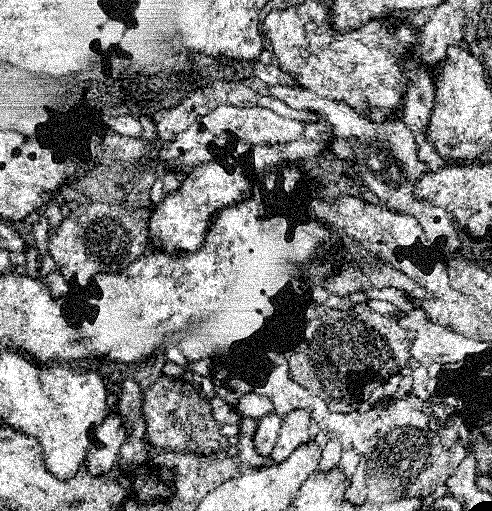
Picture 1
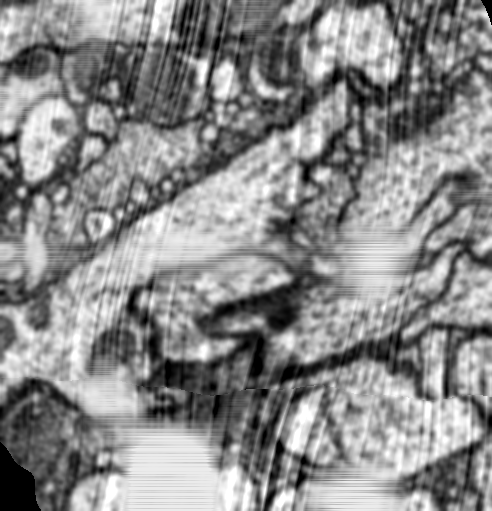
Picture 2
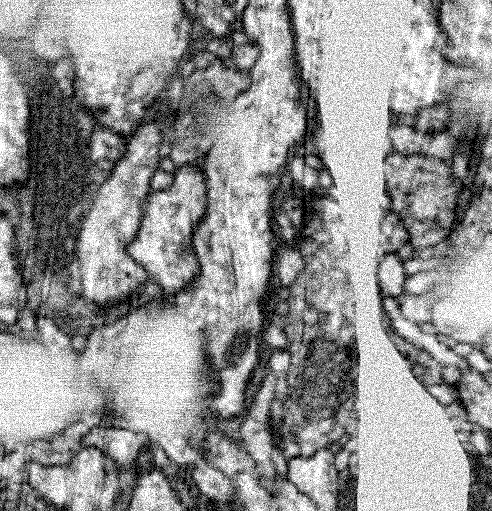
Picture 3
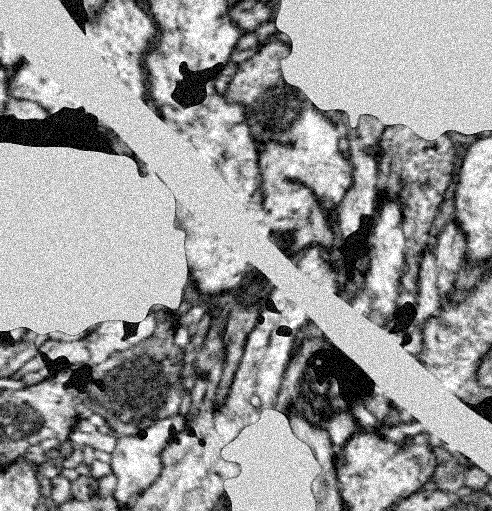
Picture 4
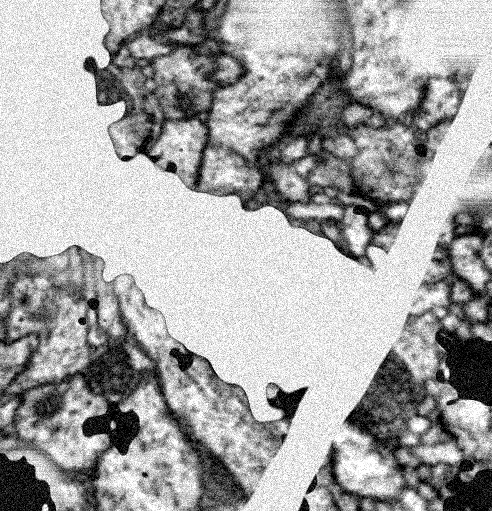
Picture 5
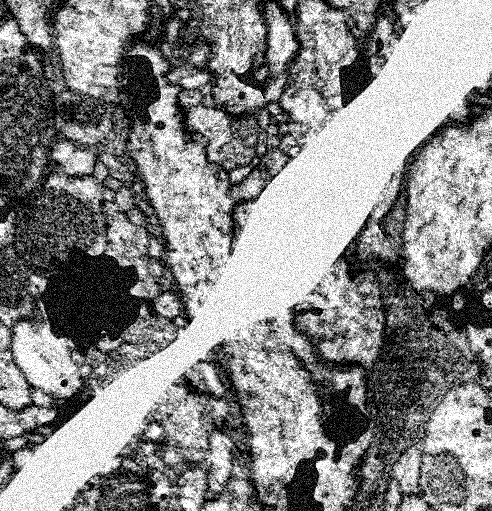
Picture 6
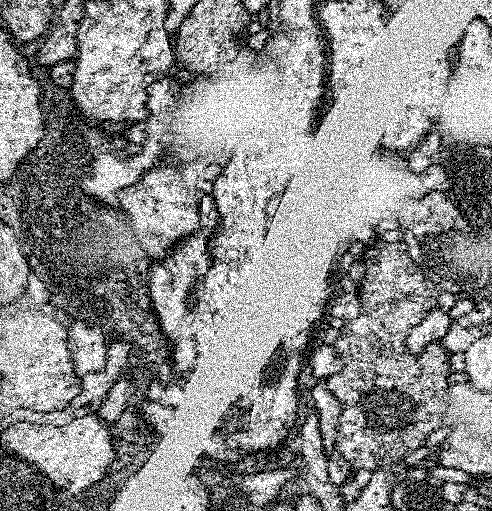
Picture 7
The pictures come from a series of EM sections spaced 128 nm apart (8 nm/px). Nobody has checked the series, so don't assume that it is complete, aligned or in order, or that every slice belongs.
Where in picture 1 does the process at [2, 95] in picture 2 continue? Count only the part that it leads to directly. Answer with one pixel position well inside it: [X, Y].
[317, 509]

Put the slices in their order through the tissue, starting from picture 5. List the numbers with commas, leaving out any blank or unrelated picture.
5, 4, 1, 3, 7, 6, 2

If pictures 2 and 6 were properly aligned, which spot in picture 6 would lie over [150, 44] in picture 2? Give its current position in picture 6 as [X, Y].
[10, 228]

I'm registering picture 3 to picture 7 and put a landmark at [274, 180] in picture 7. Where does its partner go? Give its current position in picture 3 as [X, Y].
[272, 156]

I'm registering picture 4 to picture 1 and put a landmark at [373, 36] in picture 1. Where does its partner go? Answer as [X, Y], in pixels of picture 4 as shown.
[477, 393]

